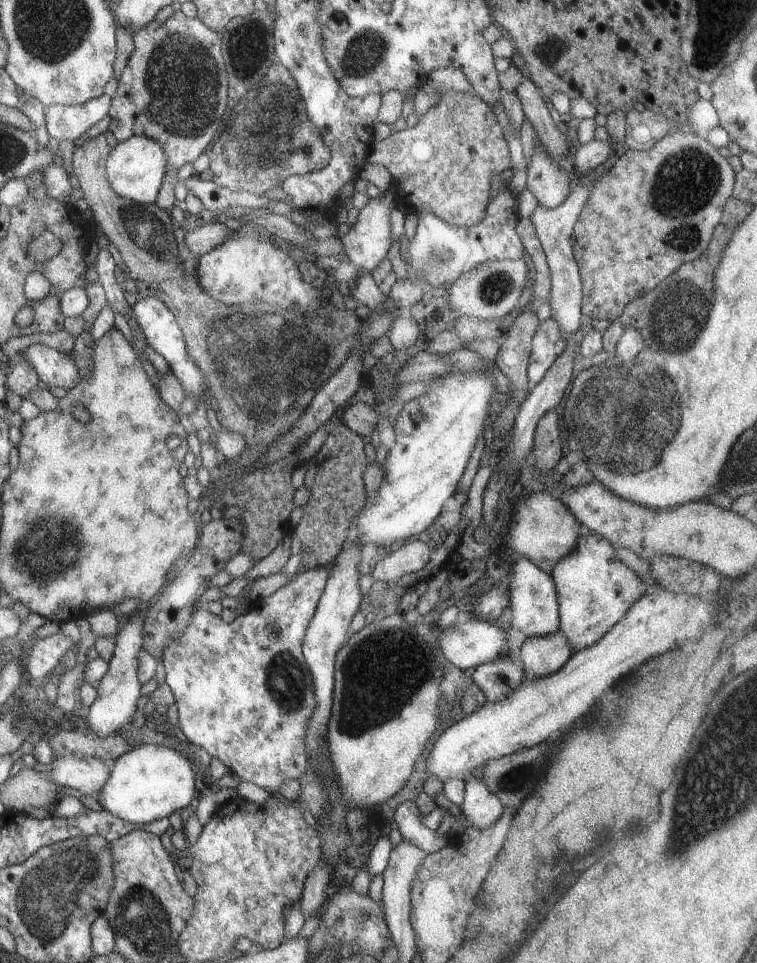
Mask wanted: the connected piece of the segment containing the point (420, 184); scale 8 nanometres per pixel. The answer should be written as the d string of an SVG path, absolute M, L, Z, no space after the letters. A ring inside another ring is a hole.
M439 88L436 91L436 104L419 116L414 126L374 141L367 162L383 164L391 172L396 184L398 206L403 205L416 213L426 209L454 226L473 227L486 216L491 196L491 178L511 168L511 152L495 112L480 95L468 91L441 91Z

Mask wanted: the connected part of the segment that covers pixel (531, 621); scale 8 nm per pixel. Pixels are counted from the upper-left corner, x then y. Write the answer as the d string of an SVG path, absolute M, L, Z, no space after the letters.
M515 552L510 553L511 581L509 584L509 601L513 614L511 627L524 632L527 637L541 637L559 630L560 613L558 593L551 575L544 572L527 557Z

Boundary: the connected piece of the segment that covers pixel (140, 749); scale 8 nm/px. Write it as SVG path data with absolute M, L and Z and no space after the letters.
M141 744L121 754L115 761L105 785L99 790L100 804L114 816L141 825L187 807L199 791L200 778L194 774L189 758L173 747Z

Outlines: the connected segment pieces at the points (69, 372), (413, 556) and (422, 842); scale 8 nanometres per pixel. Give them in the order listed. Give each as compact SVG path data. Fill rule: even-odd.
M35 343L25 349L23 356L26 362L39 374L41 384L50 389L56 388L56 386L71 389L74 388L79 381L78 368L76 364L74 364L74 361L72 361L71 353L61 353L45 344Z
M408 540L396 545L395 551L373 567L369 567L375 581L398 581L404 574L429 568L431 552L421 540Z
M407 800L400 803L392 816L394 816L403 838L419 846L426 854L441 849L450 841L450 834L442 836L437 831L431 832L422 824L415 801Z

